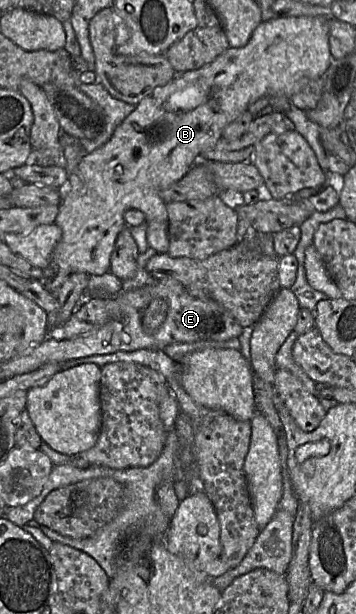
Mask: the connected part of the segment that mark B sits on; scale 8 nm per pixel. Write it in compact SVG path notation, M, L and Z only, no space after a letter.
M291 16L291 17L277 17L275 19L270 19L270 20L266 20L266 21L262 21L257 28L254 30L249 42L241 48L232 48L229 47L228 49L226 49L224 52L222 52L212 63L207 64L199 69L196 70L191 70L191 71L185 71L182 73L177 73L177 75L166 85L164 86L159 86L157 88L155 88L153 90L153 92L151 94L149 94L148 96L146 96L145 98L143 98L136 106L135 109L122 121L122 123L120 125L118 125L118 127L115 129L114 133L112 134L111 138L101 147L97 148L96 150L89 152L87 154L85 154L85 156L81 159L81 161L79 162L79 164L77 165L77 167L68 174L68 179L66 182L66 188L64 189L64 196L61 200L61 203L59 204L59 212L57 215L57 218L55 220L55 223L61 228L62 230L62 237L60 239L60 241L58 242L58 244L56 245L54 252L52 254L52 262L51 265L52 266L58 266L61 268L65 268L70 270L71 273L76 273L76 272L80 272L80 273L86 273L88 275L102 275L104 273L108 273L110 272L110 265L111 265L111 255L112 252L114 250L114 245L115 245L115 241L117 239L117 236L119 234L119 232L126 227L126 223L124 221L124 213L126 210L128 209L138 209L140 211L142 211L145 214L145 218L146 218L146 223L147 223L147 241L148 241L148 245L149 247L153 248L154 250L156 250L156 252L158 254L164 254L168 252L169 249L169 234L168 234L168 226L169 226L169 220L168 220L168 213L166 210L166 203L162 198L162 192L164 189L166 189L167 187L169 187L170 185L172 185L173 183L177 182L178 180L180 180L187 172L188 170L196 163L200 160L200 155L202 152L207 151L209 149L212 149L216 143L218 142L219 139L222 138L222 133L224 128L231 122L233 122L235 119L237 119L240 115L242 115L244 112L248 111L249 106L254 103L256 100L258 100L261 97L264 96L284 96L287 98L291 98L291 96L293 94L295 94L296 92L298 92L308 81L312 80L312 79L316 79L320 76L323 76L325 74L325 72L327 71L327 69L329 68L331 62L332 62L332 56L330 53L330 47L329 47L329 27L328 27L328 21L329 19L334 19L334 18L327 18L327 17L320 17L320 16Z

